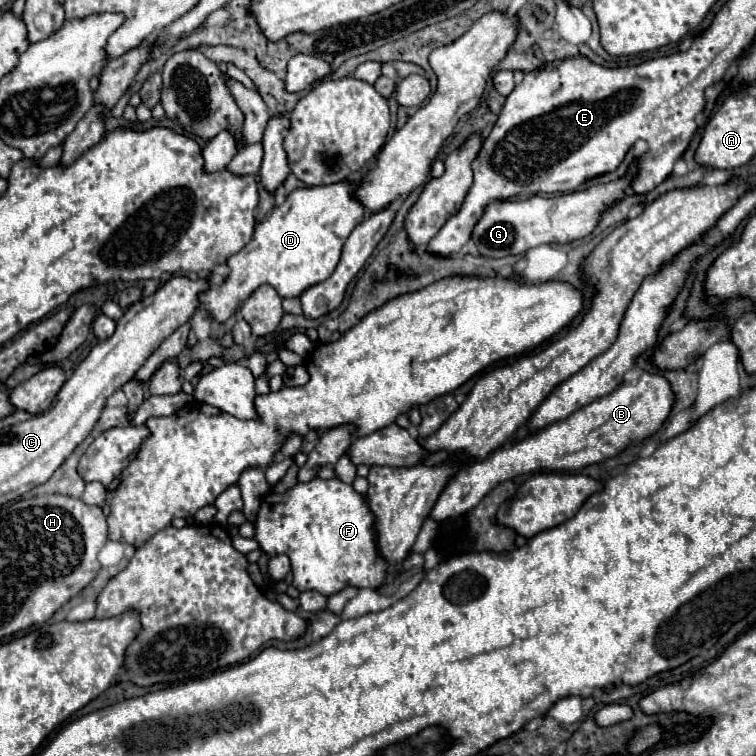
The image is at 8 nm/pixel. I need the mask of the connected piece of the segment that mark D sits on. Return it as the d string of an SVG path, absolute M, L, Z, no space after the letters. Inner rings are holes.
M343 179L339 183L321 185L321 187L303 187L303 189L295 189L293 193L289 193L283 205L275 207L273 213L265 221L255 225L251 243L247 243L247 247L243 247L239 253L235 253L229 259L231 273L229 273L227 281L219 289L209 289L201 295L201 309L207 309L217 321L223 323L263 283L269 283L271 287L275 287L281 297L299 297L307 287L327 279L331 275L331 271L335 271L335 267L341 259L341 251L343 251L343 245L345 245L349 233L365 217L365 207L355 197L359 187L361 187L361 181Z

